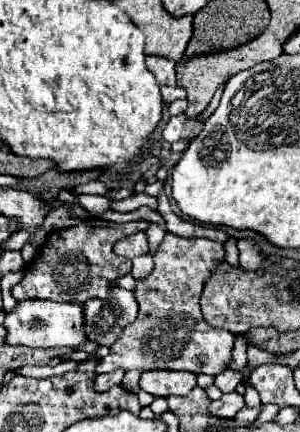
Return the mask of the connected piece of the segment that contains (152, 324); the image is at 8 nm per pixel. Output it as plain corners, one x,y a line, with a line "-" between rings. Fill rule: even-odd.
167,232
155,252
153,272
141,280
135,280
133,296
139,302
137,322
127,326
121,338
111,346
109,354
99,360
97,374
115,368
169,368
217,376
227,370
227,364
233,356
235,336
227,330
209,326
199,308
199,296
205,288
205,282
223,262
225,246
221,242
207,238
181,238

